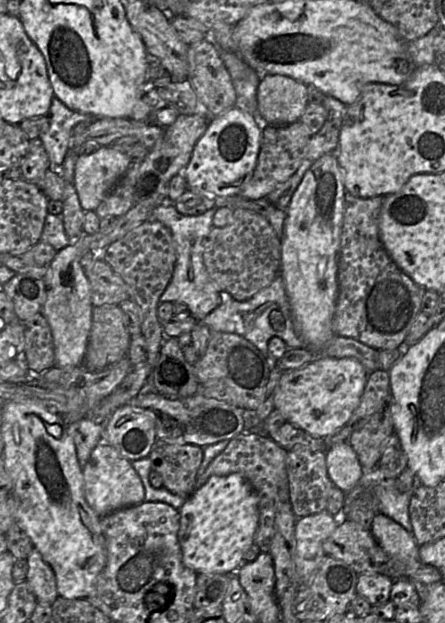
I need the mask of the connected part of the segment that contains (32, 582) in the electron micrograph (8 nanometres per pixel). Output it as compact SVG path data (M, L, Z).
M35 548L26 560L28 564L26 581L37 601L53 605L59 597L54 570Z

